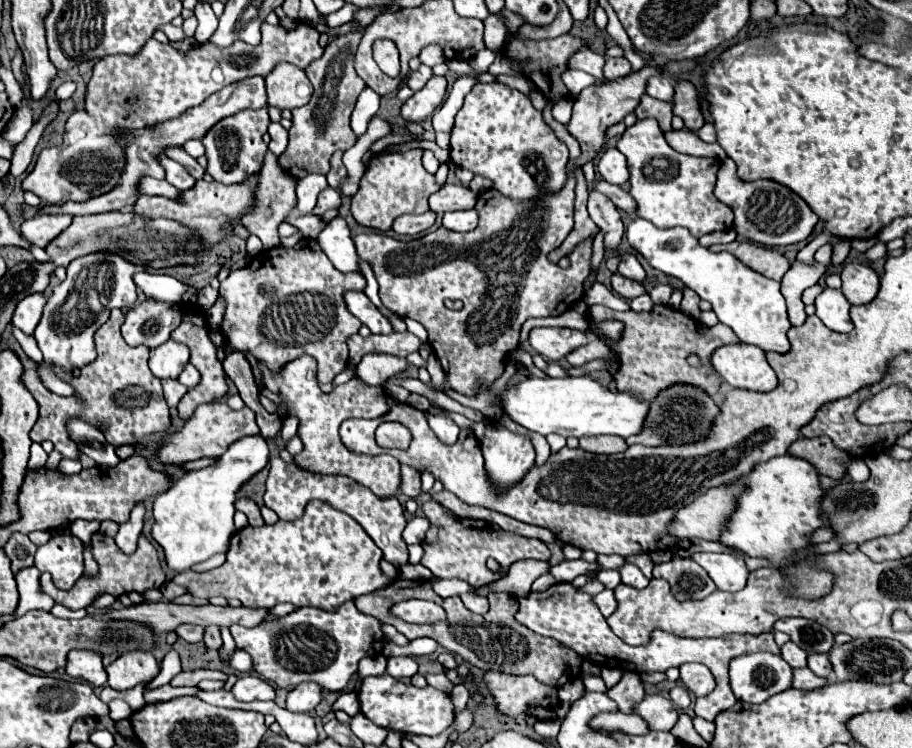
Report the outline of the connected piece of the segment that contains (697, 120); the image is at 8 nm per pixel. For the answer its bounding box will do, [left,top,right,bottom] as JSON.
[672,82,704,132]

